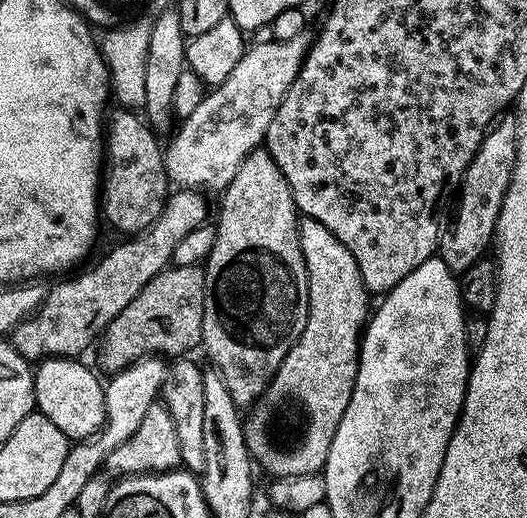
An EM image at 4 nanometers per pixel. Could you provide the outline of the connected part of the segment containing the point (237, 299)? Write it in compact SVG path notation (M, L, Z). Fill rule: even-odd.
M258 150L244 160L239 166L239 170L235 170L235 178L231 178L231 182L223 189L221 200L221 213L215 219L215 227L217 229L217 237L215 238L215 246L209 251L207 259L204 261L205 269L205 301L203 302L203 334L201 335L201 344L207 355L213 359L212 367L224 376L227 382L227 390L231 390L231 398L239 406L245 404L256 405L261 395L270 387L273 373L285 360L285 355L289 353L291 345L298 340L303 334L303 330L307 326L307 318L309 317L309 306L311 303L311 293L309 291L309 275L305 269L305 259L301 253L299 246L299 213L296 204L293 202L293 195L287 186L287 178L283 178L283 174L279 170L279 166L275 166L275 158L271 158L271 154L264 150Z

